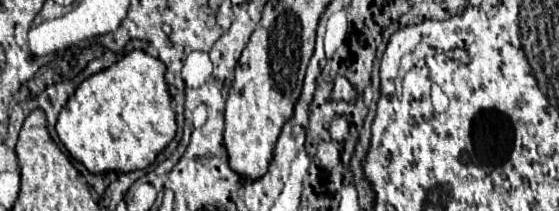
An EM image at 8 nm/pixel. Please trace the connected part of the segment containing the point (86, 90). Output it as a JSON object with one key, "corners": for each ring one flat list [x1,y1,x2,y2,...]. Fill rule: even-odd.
{"corners":[[132,51,112,67,88,77,58,115,56,133,62,145,92,175,150,167,176,135,176,113,164,75,166,65,160,59]]}

